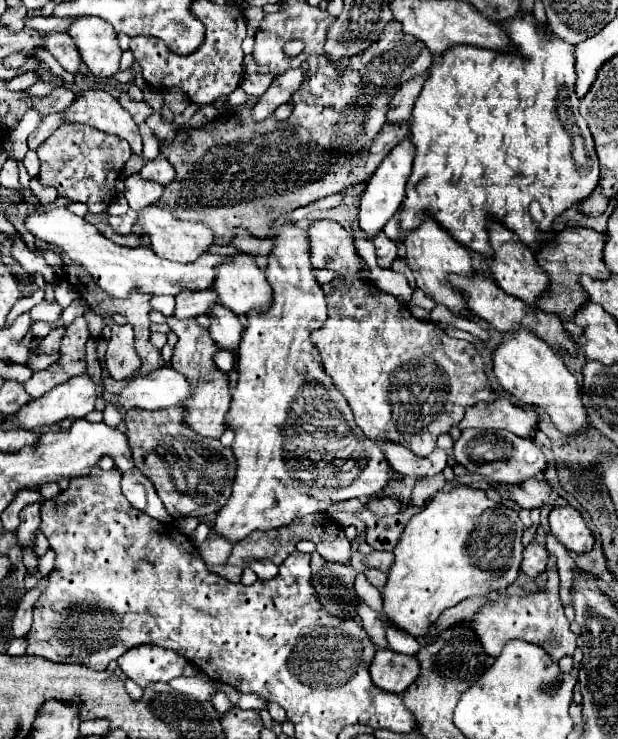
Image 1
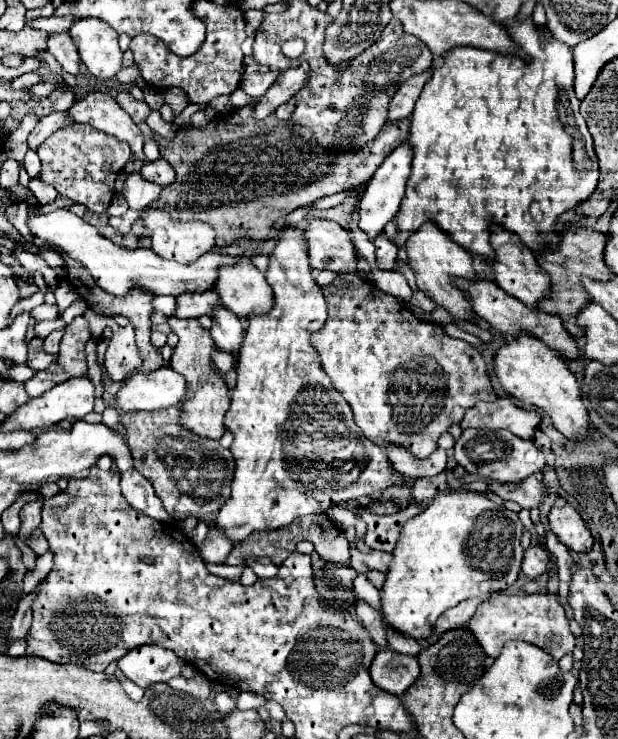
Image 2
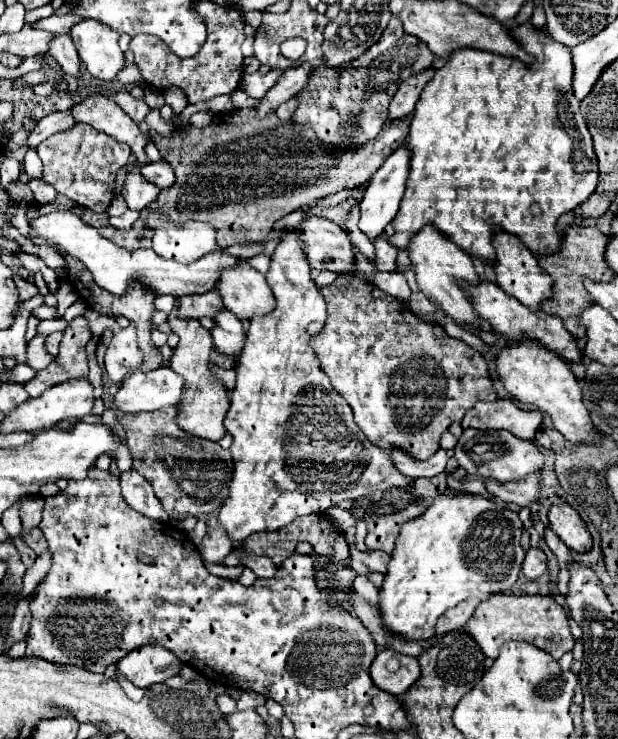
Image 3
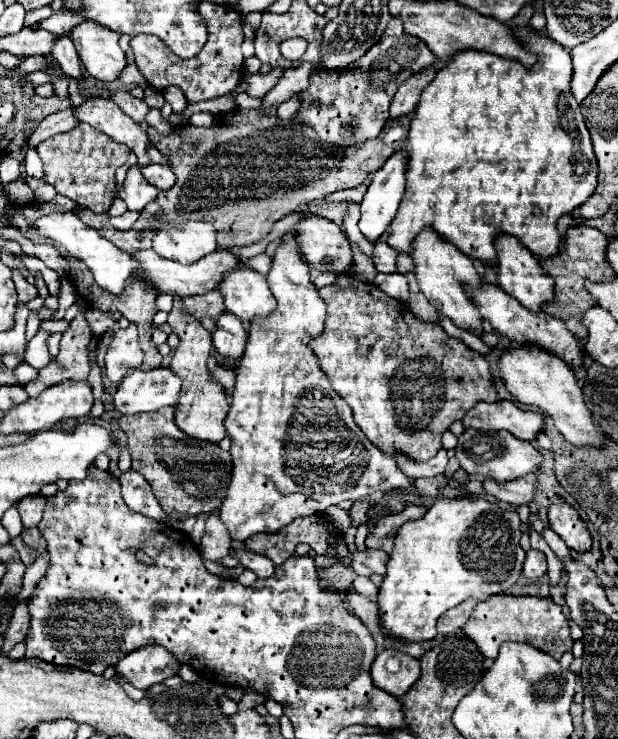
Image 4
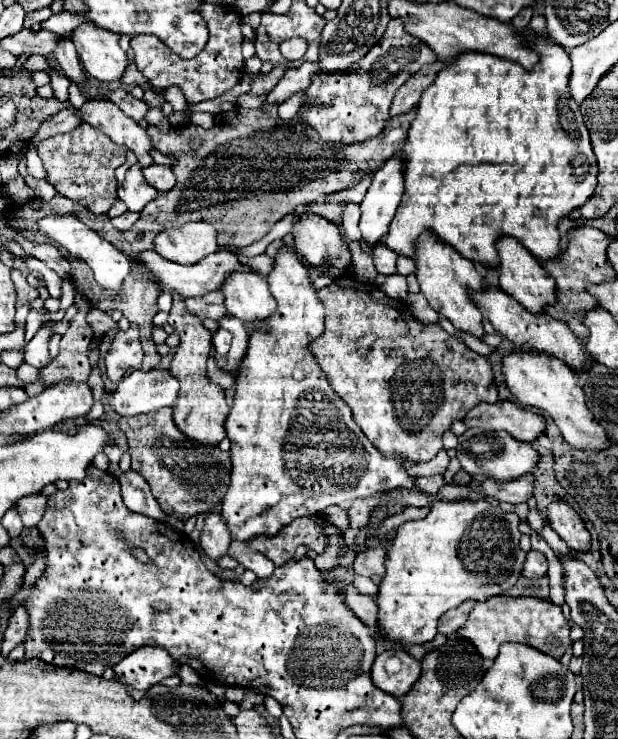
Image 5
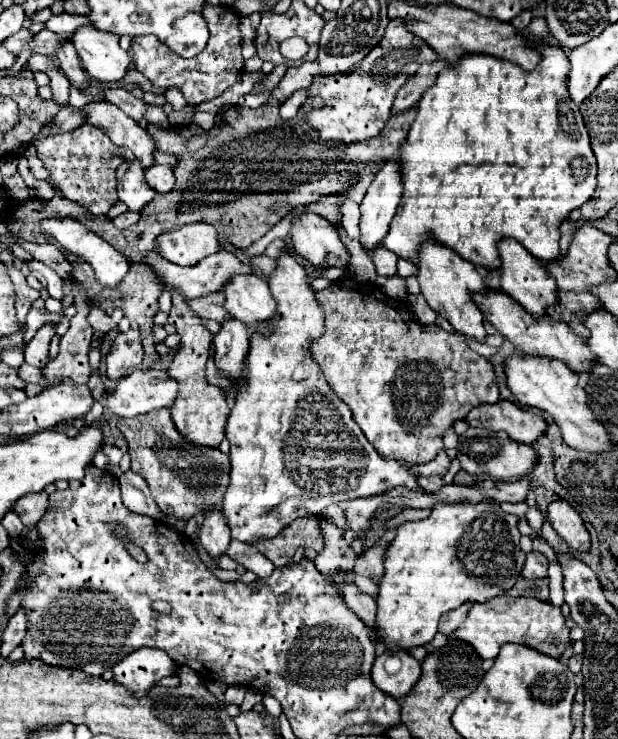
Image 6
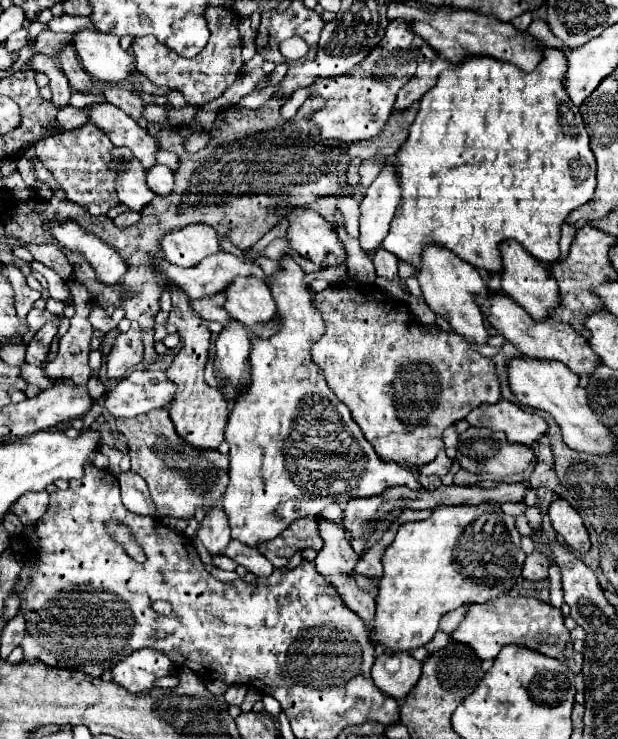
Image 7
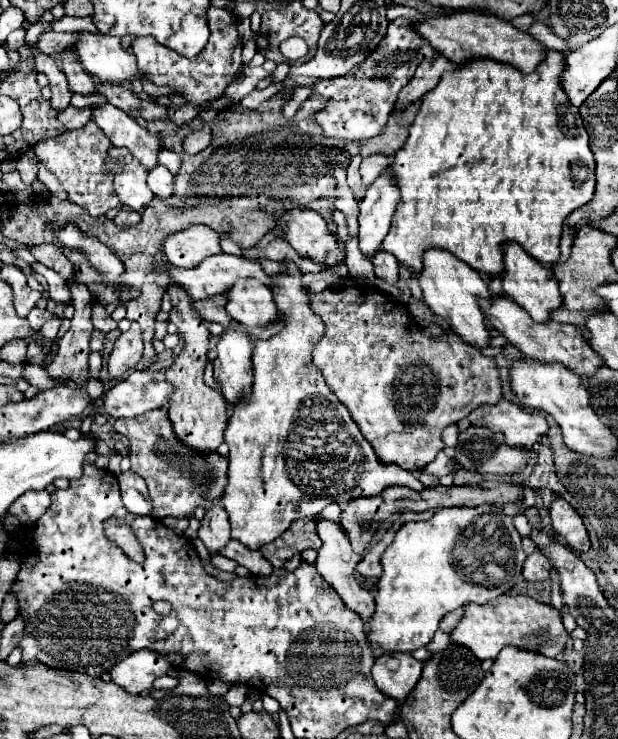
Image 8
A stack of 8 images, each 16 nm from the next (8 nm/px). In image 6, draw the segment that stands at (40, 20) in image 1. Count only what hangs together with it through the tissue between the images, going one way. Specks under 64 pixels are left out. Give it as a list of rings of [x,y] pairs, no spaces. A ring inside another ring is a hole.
[[[63,12],[60,15],[53,15],[45,23],[45,28],[55,33],[73,34],[74,30],[80,28],[82,24],[90,24],[87,16],[76,16],[76,14]]]

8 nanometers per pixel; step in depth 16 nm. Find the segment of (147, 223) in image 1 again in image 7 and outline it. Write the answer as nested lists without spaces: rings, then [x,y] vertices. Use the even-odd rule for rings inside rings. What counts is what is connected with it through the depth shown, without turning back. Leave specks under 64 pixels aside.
[[[188,224],[160,238],[160,252],[178,266],[196,266],[202,258],[220,252],[218,234],[208,224]]]

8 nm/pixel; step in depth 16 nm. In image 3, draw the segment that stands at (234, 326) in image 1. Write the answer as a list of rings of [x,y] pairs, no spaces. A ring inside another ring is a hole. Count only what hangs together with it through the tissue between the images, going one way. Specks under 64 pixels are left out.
[[[224,308],[224,312],[218,312],[214,316],[214,328],[210,330],[214,338],[214,346],[218,352],[240,356],[242,344],[244,344],[244,326],[242,322]]]

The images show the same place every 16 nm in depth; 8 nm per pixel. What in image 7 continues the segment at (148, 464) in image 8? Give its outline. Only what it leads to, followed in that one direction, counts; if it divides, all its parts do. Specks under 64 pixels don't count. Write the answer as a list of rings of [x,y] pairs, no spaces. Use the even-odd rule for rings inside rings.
[[[168,408],[152,410],[134,418],[118,418],[116,428],[128,440],[132,472],[140,474],[148,482],[152,500],[162,516],[192,518],[198,508],[220,506],[228,486],[228,454],[192,448],[180,440]]]

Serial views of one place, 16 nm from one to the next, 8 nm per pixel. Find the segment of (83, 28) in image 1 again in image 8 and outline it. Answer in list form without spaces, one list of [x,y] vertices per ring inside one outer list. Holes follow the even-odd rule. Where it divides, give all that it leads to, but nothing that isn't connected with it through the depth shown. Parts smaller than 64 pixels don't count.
[[[88,30],[78,32],[76,52],[84,70],[102,82],[120,84],[132,76],[144,76],[136,66],[136,56],[120,46],[118,36]]]

